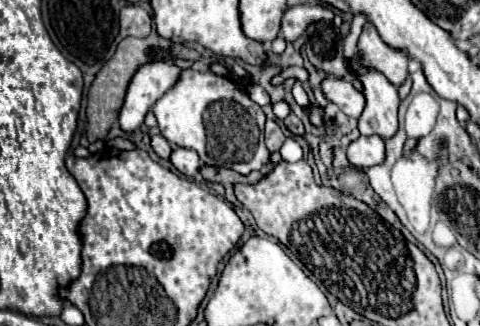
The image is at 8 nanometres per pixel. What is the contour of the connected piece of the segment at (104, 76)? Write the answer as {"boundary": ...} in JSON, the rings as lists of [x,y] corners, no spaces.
{"boundary":[[[149,33],[143,39],[137,37],[129,37],[123,39],[119,43],[117,53],[113,55],[113,59],[109,59],[103,69],[97,73],[91,89],[89,89],[89,103],[87,103],[87,119],[89,119],[89,127],[87,127],[87,139],[93,143],[97,139],[105,139],[113,121],[119,117],[121,105],[123,105],[123,95],[127,93],[127,83],[131,83],[135,71],[149,61],[169,61],[171,57],[171,43],[163,37],[159,37],[157,33]]]}

